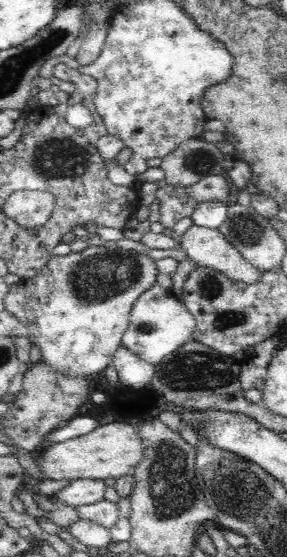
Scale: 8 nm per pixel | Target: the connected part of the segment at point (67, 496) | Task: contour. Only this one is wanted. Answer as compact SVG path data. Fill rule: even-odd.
M72 480L69 485L59 489L51 498L69 507L91 505L103 500L105 480Z

